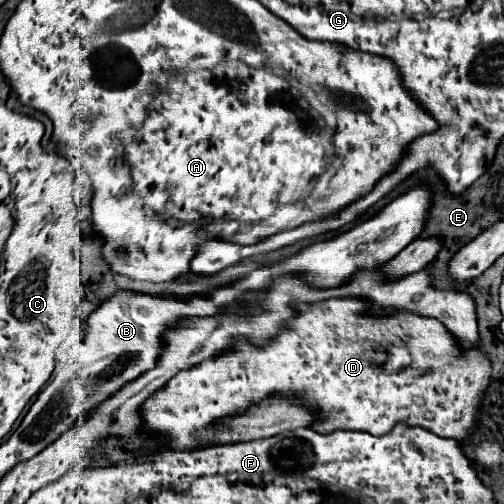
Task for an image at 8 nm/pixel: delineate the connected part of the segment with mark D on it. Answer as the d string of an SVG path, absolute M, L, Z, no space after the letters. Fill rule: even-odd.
M330 299L320 301L318 305L296 305L298 317L294 321L286 321L284 329L268 347L250 349L244 339L238 339L236 351L226 353L226 357L204 361L202 365L186 369L178 373L178 377L170 379L166 387L162 387L154 397L150 397L150 401L146 401L146 405L142 405L142 417L146 425L154 431L174 435L176 439L172 443L172 449L192 447L192 441L188 437L194 429L204 429L220 417L230 417L234 413L246 411L246 407L250 407L254 401L260 401L274 391L290 391L296 393L300 399L314 403L322 411L322 421L312 425L312 429L318 433L352 429L368 431L372 435L386 435L396 423L404 421L406 425L424 427L440 437L452 437L456 441L466 439L474 429L478 405L490 383L492 369L484 353L480 353L478 349L462 353L454 337L450 337L450 333L446 333L446 329L442 329L438 321L411 313L384 319L376 329L376 325L370 323L370 317L364 317L366 307L368 303L360 299Z

